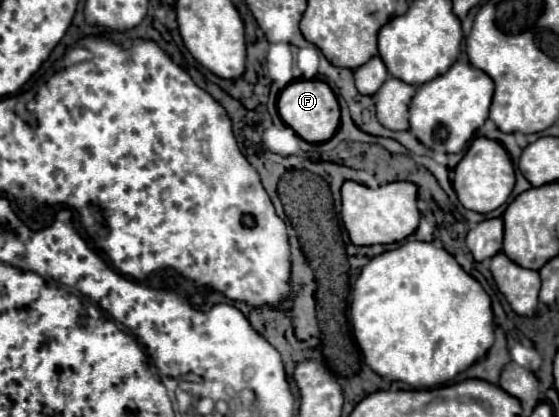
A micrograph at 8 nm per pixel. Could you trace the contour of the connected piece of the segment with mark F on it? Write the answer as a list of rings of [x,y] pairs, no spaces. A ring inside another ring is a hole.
[[[293,80],[277,100],[277,110],[283,122],[297,132],[305,142],[319,144],[329,140],[339,126],[339,102],[333,90],[321,80]]]

